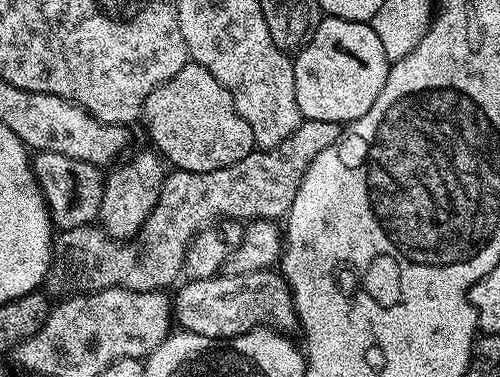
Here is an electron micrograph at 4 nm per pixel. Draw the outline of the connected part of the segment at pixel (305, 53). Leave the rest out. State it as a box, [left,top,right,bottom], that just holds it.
[293,16,390,126]

